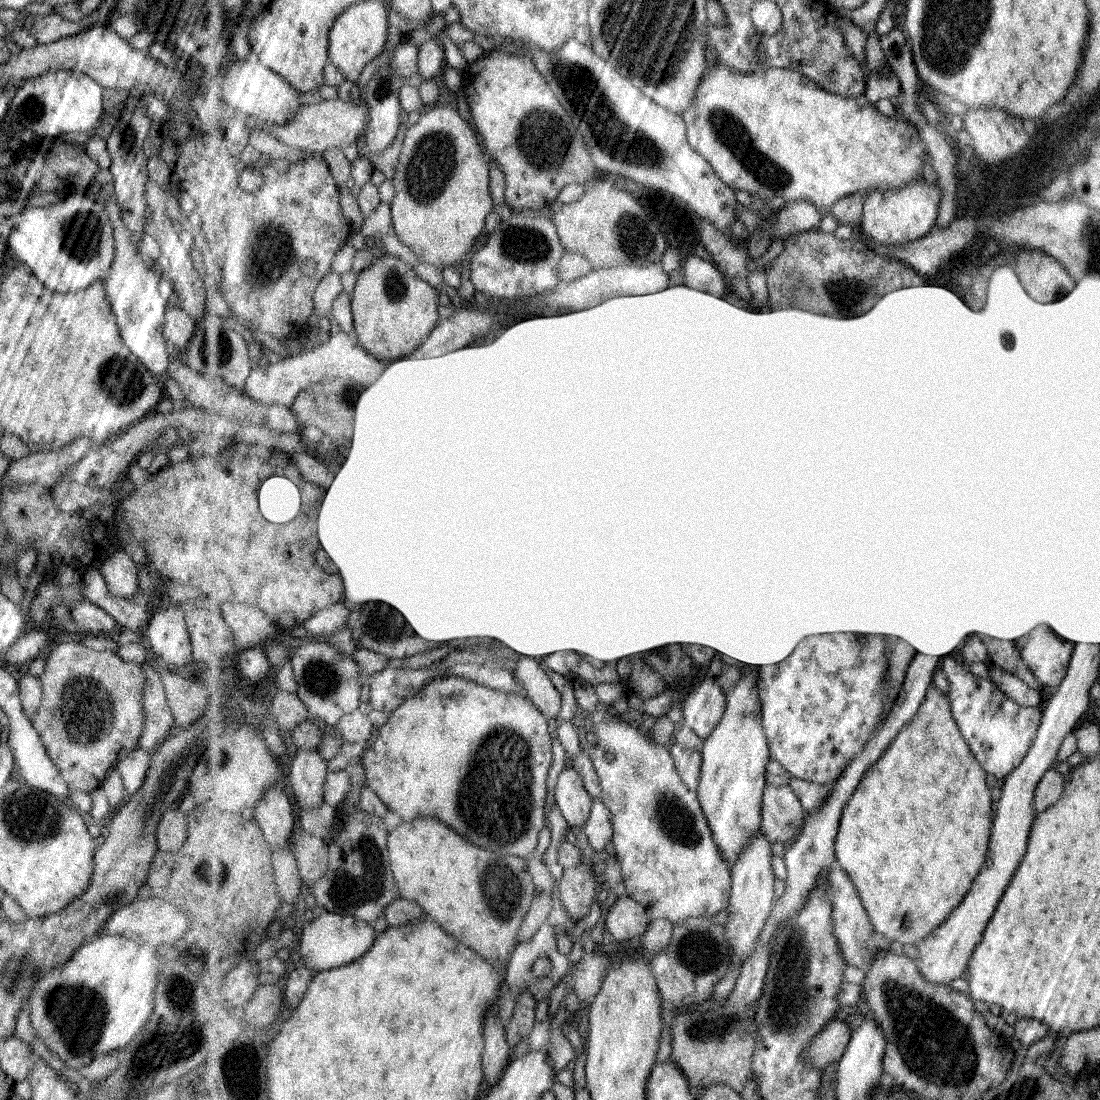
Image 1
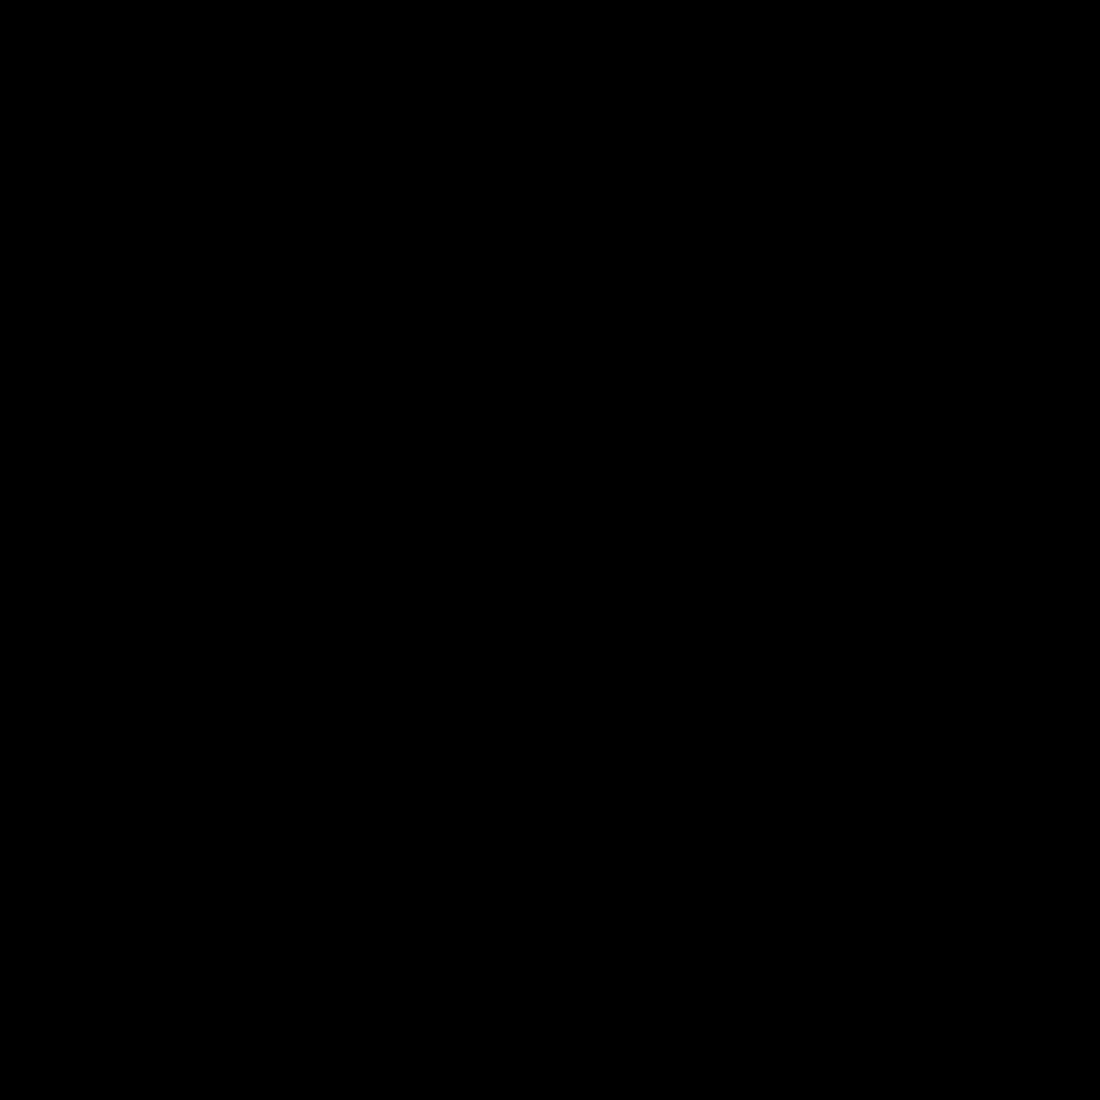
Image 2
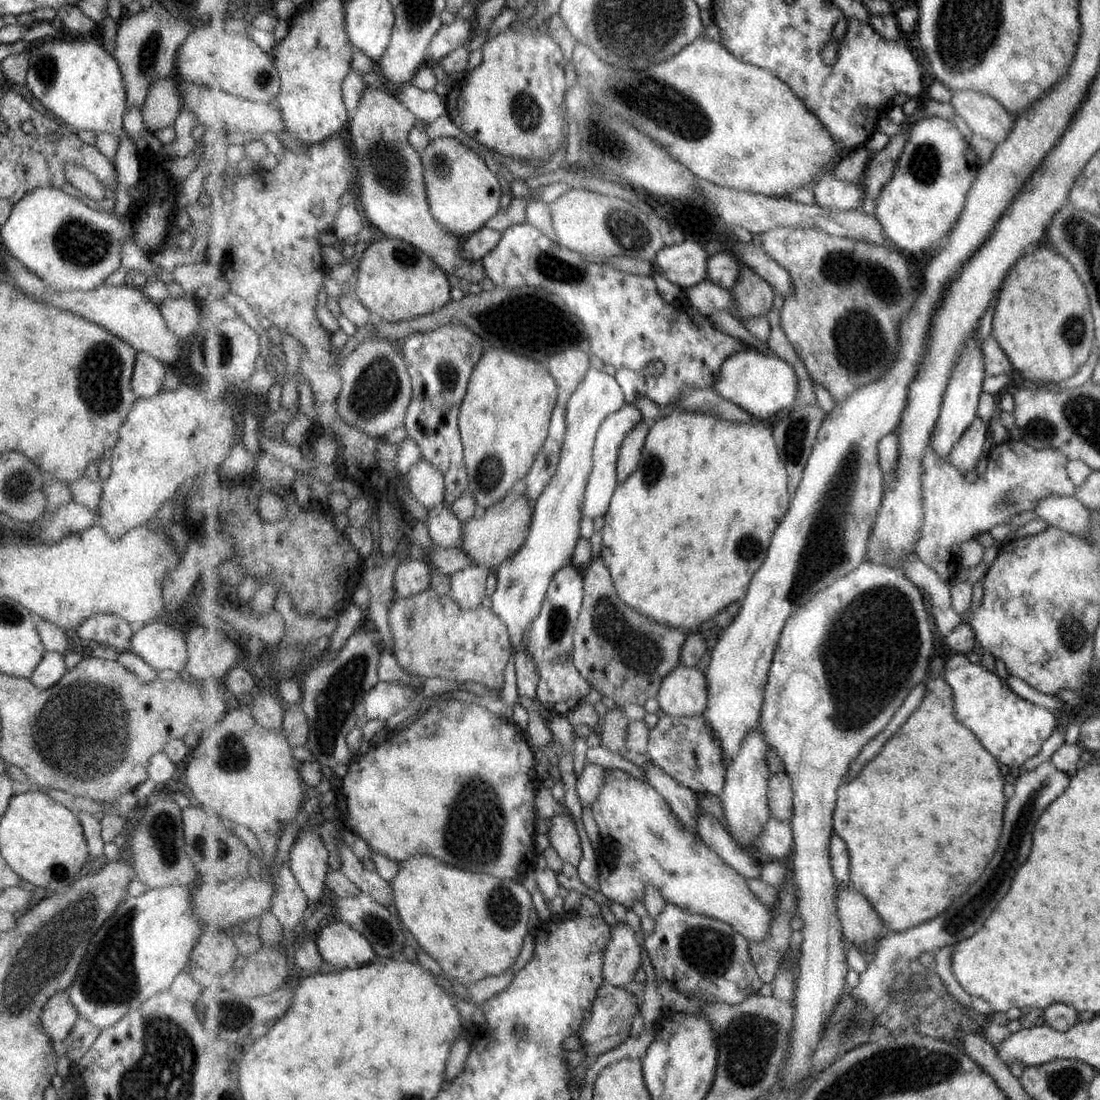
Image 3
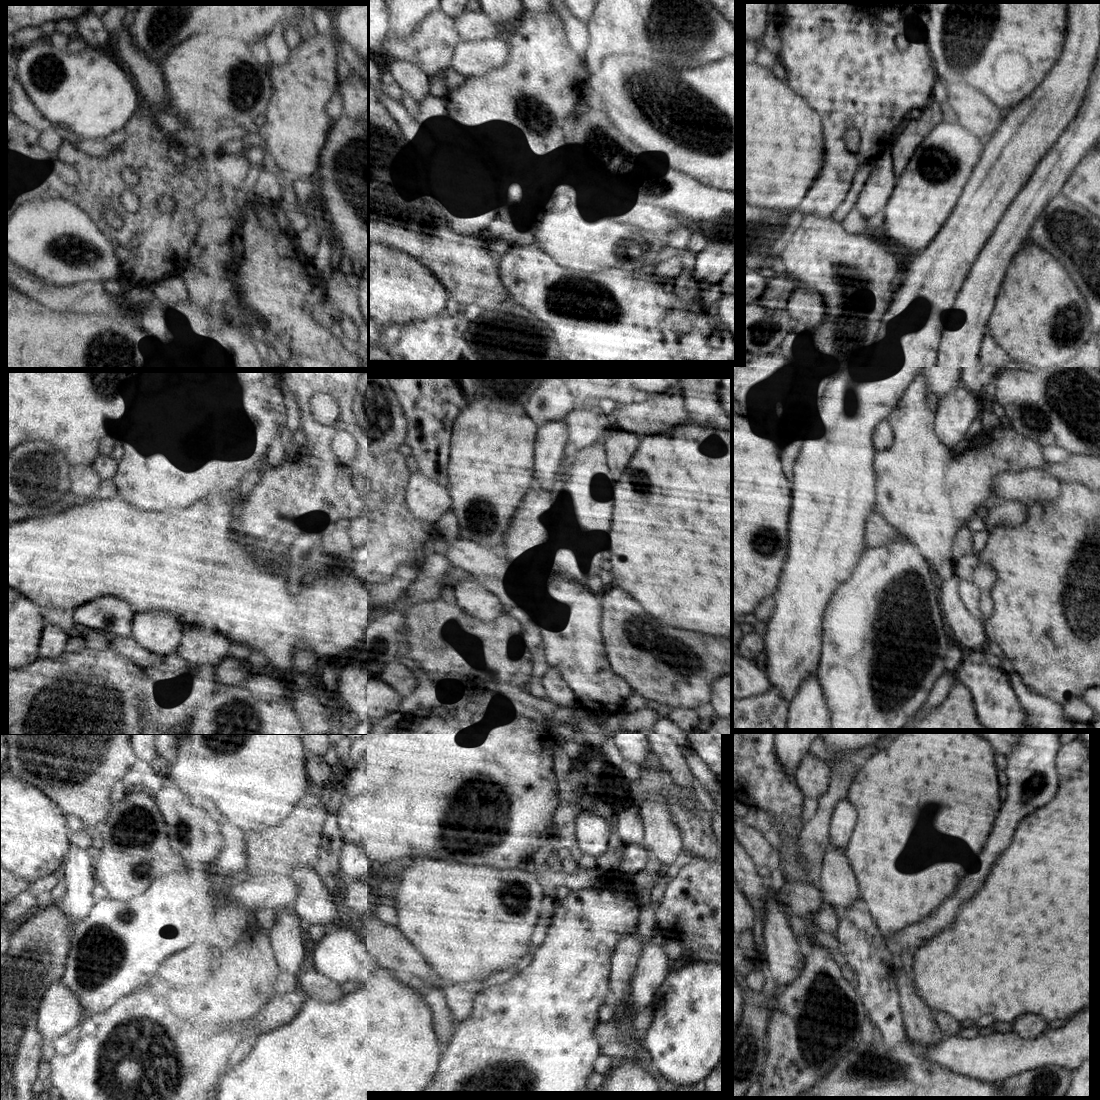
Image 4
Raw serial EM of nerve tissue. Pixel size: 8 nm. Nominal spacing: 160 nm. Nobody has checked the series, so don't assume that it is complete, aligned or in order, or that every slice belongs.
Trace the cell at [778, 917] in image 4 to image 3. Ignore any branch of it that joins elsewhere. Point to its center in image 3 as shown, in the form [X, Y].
[644, 842]

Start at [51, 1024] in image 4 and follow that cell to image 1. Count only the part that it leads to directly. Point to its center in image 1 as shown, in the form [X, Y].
[15, 1059]

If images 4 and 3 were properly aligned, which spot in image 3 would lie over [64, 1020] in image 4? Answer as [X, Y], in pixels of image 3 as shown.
[84, 1011]

